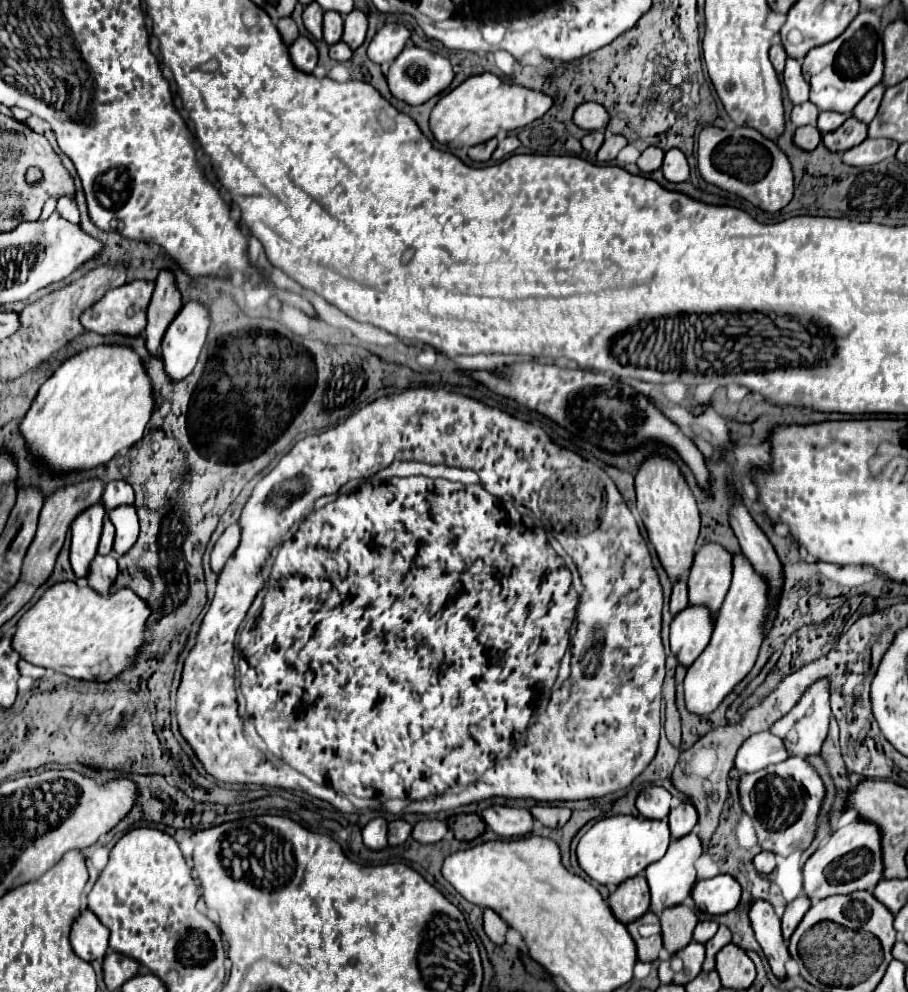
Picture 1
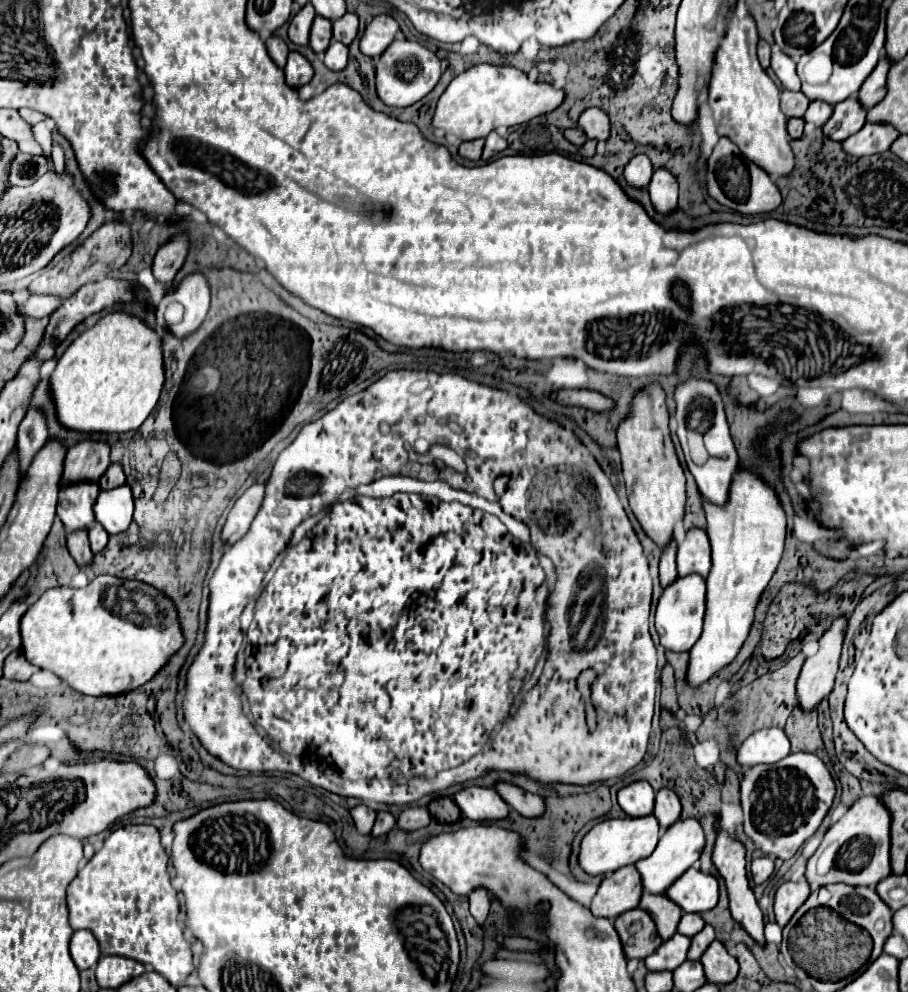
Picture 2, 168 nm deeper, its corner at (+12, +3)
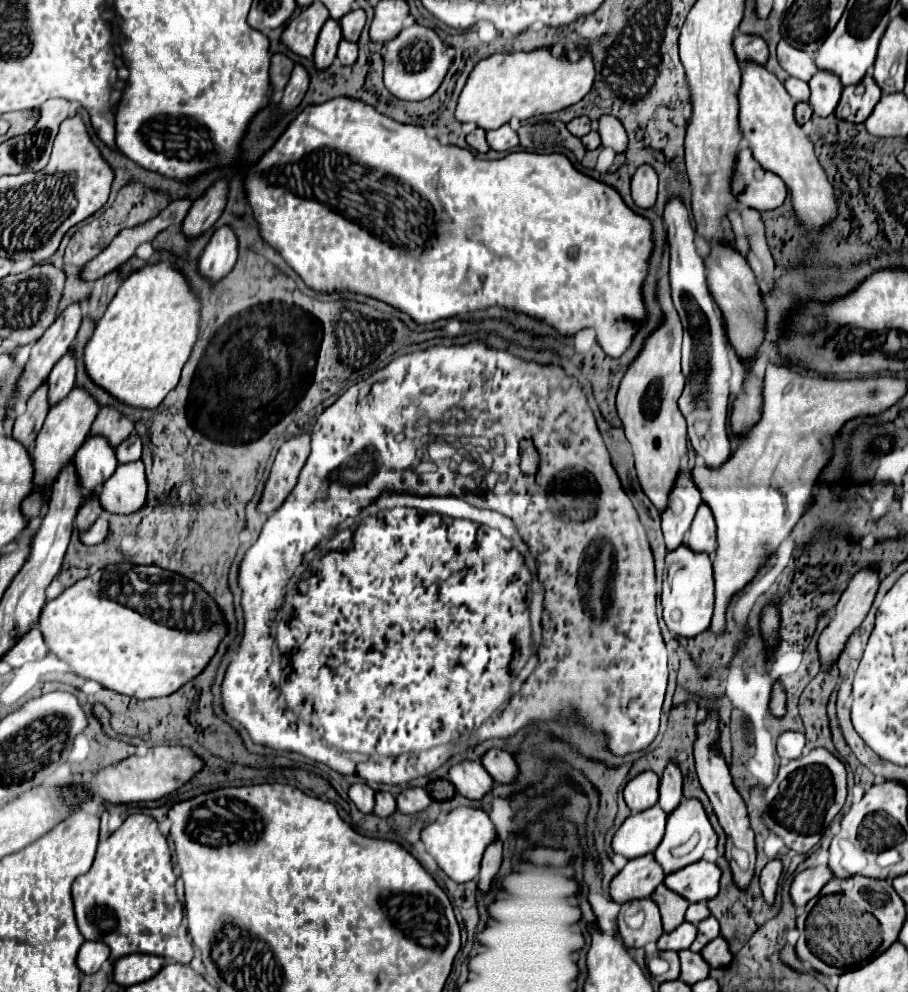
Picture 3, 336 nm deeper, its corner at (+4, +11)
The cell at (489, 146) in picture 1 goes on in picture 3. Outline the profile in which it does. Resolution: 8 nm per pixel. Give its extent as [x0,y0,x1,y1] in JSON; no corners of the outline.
[466,128,490,152]

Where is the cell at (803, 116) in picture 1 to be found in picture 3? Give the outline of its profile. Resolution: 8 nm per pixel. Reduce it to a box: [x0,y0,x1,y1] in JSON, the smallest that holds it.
[784,78,810,102]

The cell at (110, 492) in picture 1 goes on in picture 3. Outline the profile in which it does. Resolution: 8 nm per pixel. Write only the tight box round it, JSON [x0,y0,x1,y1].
[116,436,142,464]

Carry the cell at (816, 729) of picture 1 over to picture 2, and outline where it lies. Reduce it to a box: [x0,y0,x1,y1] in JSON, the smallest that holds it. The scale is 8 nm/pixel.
[796,616,846,708]

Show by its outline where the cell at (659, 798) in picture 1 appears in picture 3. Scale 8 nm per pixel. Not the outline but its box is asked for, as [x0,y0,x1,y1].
[624,772,658,812]

